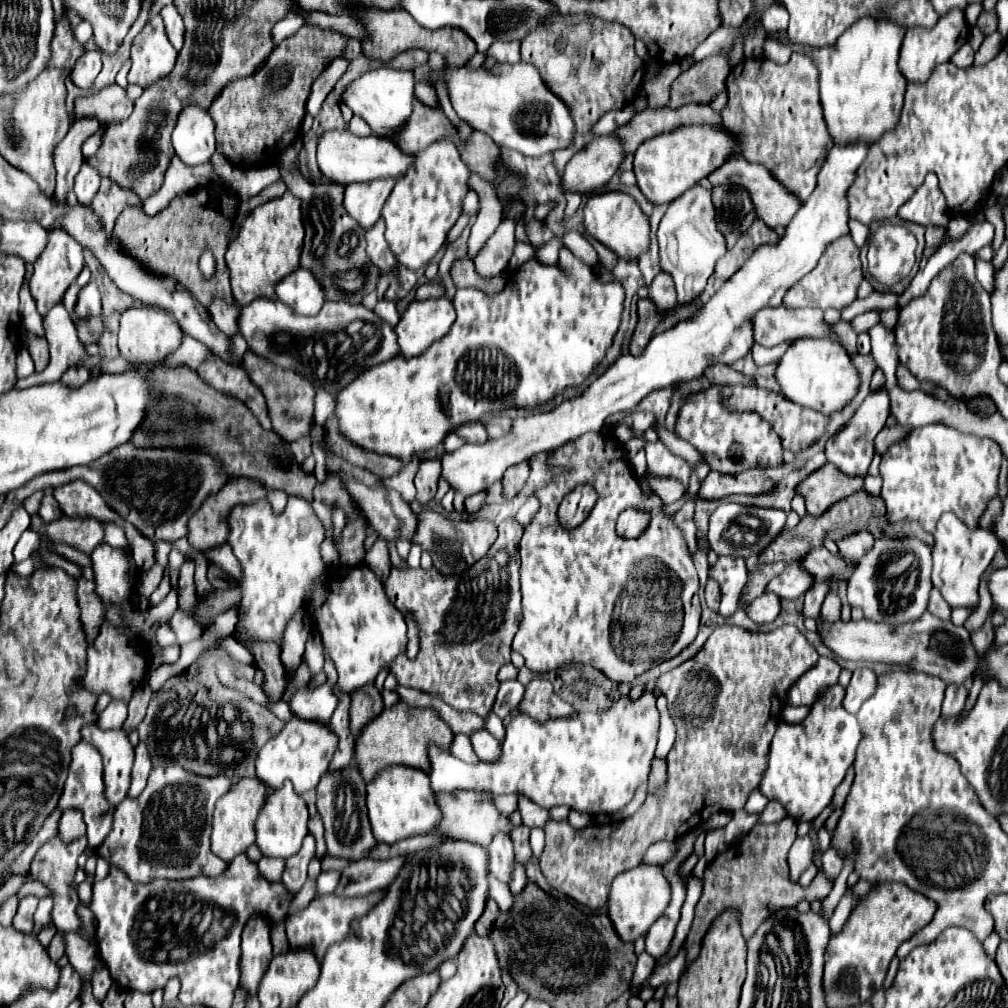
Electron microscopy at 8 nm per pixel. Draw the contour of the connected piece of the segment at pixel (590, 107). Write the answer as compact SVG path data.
M554 14L550 20L546 20L544 26L534 28L522 40L522 60L530 62L538 68L542 80L546 80L546 86L560 96L560 100L570 108L570 114L574 116L574 124L578 130L590 130L598 122L598 118L610 110L624 108L632 102L632 92L636 94L642 78L644 78L644 64L634 52L634 36L632 32L618 24L618 22L606 22L596 16L586 14Z

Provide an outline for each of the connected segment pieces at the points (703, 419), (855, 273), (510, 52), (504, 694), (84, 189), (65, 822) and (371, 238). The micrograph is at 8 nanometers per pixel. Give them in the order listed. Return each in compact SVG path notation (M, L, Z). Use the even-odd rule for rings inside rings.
M710 386L706 392L694 394L682 406L676 432L680 438L688 440L708 462L710 470L722 474L738 474L748 468L772 468L782 462L782 444L770 424L758 414L736 414L720 404L720 386Z
M850 236L838 238L834 244L830 244L824 252L824 256L820 258L818 266L806 274L802 280L798 280L784 296L784 306L788 308L836 308L842 310L848 304L852 304L856 300L856 290L858 284L862 282L864 274L862 274L862 264L860 264L860 250L858 246L852 242Z
M520 40L496 41L486 53L488 57L494 57L499 63L518 63L520 62Z
M518 680L502 682L500 690L498 690L498 696L496 696L496 702L493 704L492 712L504 720L506 716L510 716L510 710L518 706L518 702L522 700L522 694L524 694L524 686Z
M84 162L78 176L76 176L76 184L74 184L74 192L78 196L78 202L88 206L90 200L96 196L98 186L100 186L100 174Z
M64 810L62 818L60 818L60 832L64 842L68 840L76 840L80 836L86 834L86 826L82 820L82 814L78 810Z
M378 220L376 226L366 232L366 242L368 242L368 246L366 246L368 256L382 272L388 272L390 268L394 268L398 264L398 260L394 260L388 244L386 244L386 238L384 238L384 220Z

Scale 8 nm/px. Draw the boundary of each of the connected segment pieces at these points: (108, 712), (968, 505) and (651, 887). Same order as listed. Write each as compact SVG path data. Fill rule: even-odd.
M112 700L108 704L108 708L100 714L98 718L98 726L100 728L122 728L124 720L126 720L126 702L124 700Z
M930 424L914 428L908 438L896 442L888 448L880 462L880 474L884 478L882 498L886 502L890 520L916 520L926 532L934 532L938 518L944 512L954 512L968 528L978 528L978 518L982 516L990 498L998 494L996 480L1000 472L1002 452L1000 446L988 438L978 438L972 434L962 434L944 424Z
M640 864L634 870L616 876L608 896L608 918L612 920L614 930L618 930L618 938L622 938L622 942L634 942L648 932L654 920L658 920L658 916L662 916L668 902L670 886L668 880L662 876L662 866Z

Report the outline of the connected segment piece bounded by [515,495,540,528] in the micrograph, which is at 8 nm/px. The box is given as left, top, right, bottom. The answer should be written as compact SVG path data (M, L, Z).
M531 495L527 502L519 509L515 519L525 528L533 519L540 508L540 503L535 496Z

